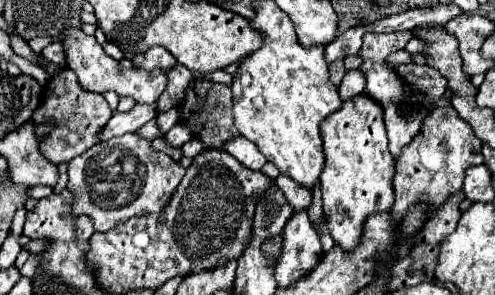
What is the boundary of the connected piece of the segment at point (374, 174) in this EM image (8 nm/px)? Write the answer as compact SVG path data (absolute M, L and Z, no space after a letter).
M356 95L344 101L342 109L326 117L320 125L326 165L320 177L326 225L334 243L354 251L360 243L364 223L372 213L390 211L394 205L394 157L388 151L382 107L368 95Z

